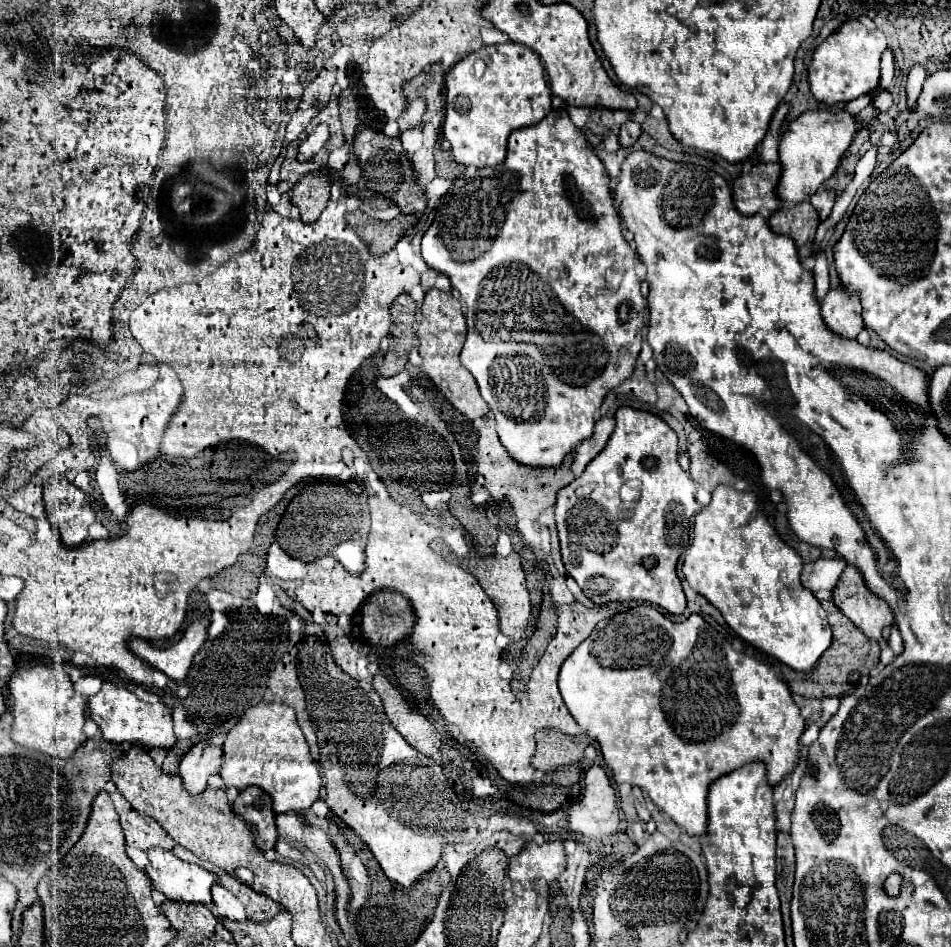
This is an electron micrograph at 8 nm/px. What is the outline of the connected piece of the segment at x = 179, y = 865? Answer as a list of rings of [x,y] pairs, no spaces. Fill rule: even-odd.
[[[151,848],[147,856],[151,860],[147,866],[147,876],[151,878],[153,888],[163,892],[169,900],[195,904],[213,902],[211,888],[219,884],[215,874],[197,864],[177,860],[177,856],[163,848]]]

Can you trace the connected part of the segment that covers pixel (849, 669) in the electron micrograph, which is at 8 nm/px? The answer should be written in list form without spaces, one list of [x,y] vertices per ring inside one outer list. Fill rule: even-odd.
[[[823,600],[821,602],[823,608],[827,610],[829,616],[829,624],[833,628],[833,642],[831,646],[823,652],[823,656],[817,660],[815,668],[809,672],[797,672],[791,670],[787,666],[781,668],[783,678],[787,682],[787,686],[791,688],[791,692],[801,694],[805,698],[825,698],[825,696],[835,696],[841,698],[845,692],[855,690],[861,682],[865,682],[869,678],[869,674],[873,674],[873,670],[879,664],[879,642],[869,640],[835,604],[833,600]]]

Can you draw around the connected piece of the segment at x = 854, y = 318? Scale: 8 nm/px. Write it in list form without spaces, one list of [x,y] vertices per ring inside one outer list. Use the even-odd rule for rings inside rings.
[[[841,286],[831,288],[829,294],[823,298],[821,316],[825,326],[841,338],[853,340],[865,328],[857,296],[847,296]]]

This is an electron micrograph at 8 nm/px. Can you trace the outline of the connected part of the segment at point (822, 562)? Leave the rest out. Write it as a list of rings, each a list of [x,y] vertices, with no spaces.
[[[841,556],[833,558],[819,558],[817,562],[805,564],[801,574],[801,584],[809,588],[811,592],[819,590],[833,590],[837,586],[837,580],[841,578],[841,572],[845,570],[845,560]]]

